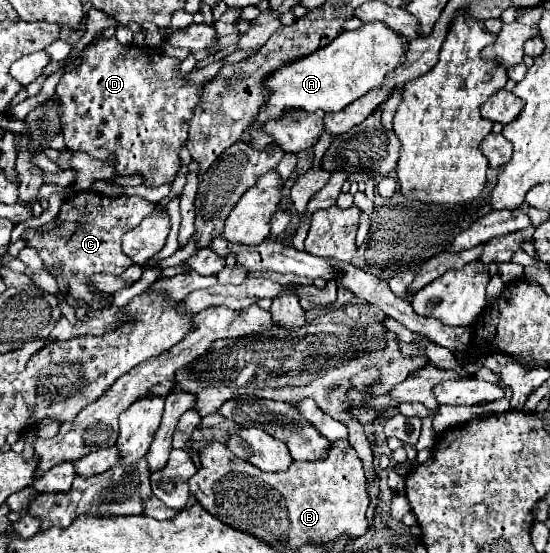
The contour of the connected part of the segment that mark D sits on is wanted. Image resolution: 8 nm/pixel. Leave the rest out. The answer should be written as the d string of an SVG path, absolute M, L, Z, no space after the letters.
M99 38L93 46L81 52L83 62L71 72L65 72L55 88L55 96L61 102L61 120L63 136L71 152L85 152L93 158L115 158L117 174L129 176L141 172L145 184L163 184L173 182L181 162L179 146L187 140L187 128L191 112L201 96L201 86L185 84L185 76L175 72L179 60L159 54L151 48L123 46L115 38Z

